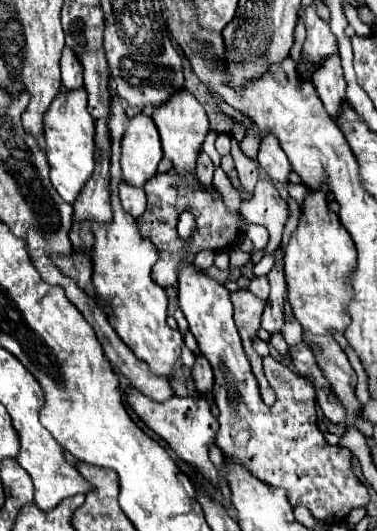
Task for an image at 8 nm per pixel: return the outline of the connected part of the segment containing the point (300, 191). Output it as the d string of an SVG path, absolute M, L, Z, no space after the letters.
M289 184L289 196L295 198L299 206L303 206L303 200L307 198L307 194L309 194L307 186L303 186L303 184Z

